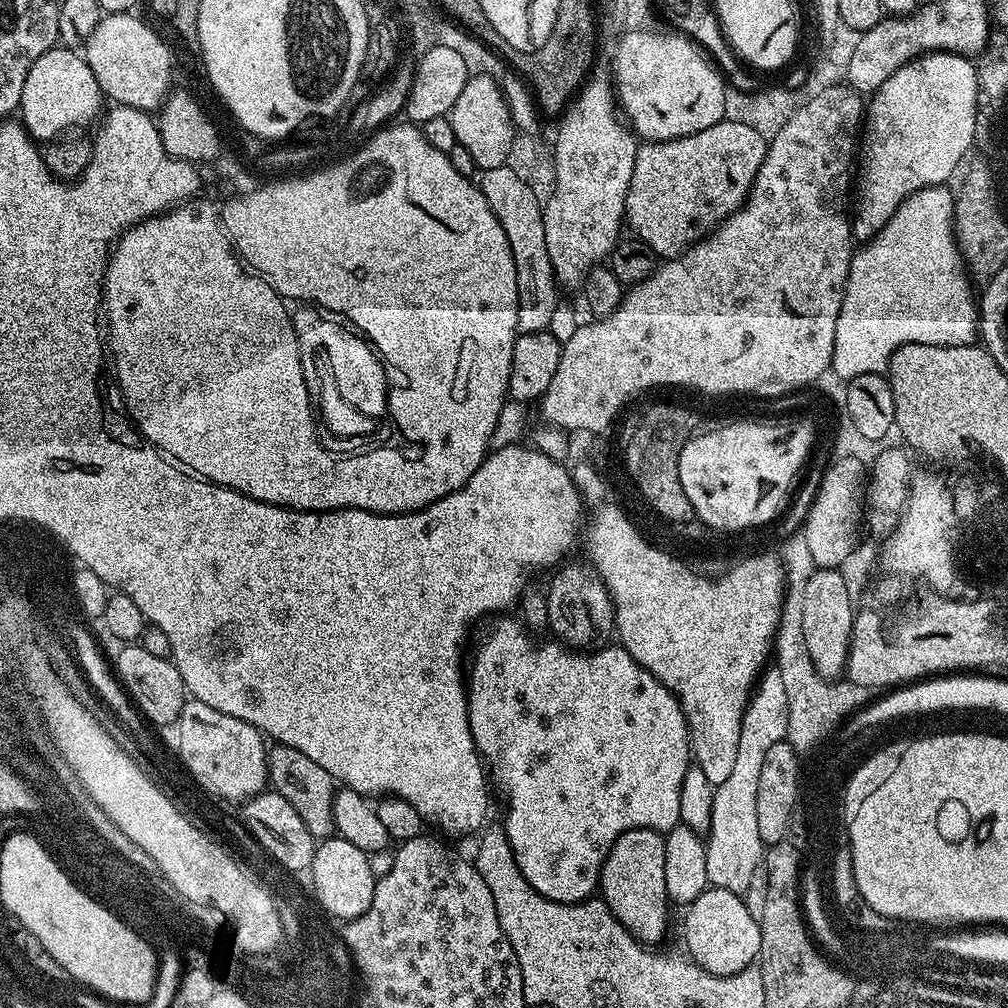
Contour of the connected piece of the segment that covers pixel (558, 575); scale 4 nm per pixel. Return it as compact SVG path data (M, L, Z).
M587 563L567 564L551 573L552 585L546 591L548 628L559 643L573 650L592 650L607 645L611 641L608 639L613 639L616 618L608 588L600 580L595 568Z

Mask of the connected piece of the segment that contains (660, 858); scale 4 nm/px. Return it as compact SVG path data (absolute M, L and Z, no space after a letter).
M635 828L622 834L608 851L606 862L600 871L599 895L608 909L628 927L628 931L645 946L656 946L668 932L668 907L670 901L666 894L666 846L664 836L653 828Z

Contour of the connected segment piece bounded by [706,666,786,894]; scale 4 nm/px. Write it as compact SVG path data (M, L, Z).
M769 667L757 679L752 697L748 699L734 767L726 777L726 782L715 785L712 821L706 833L706 874L709 885L713 888L743 894L750 886L754 869L765 859L766 845L758 834L758 778L762 761L766 758L766 750L769 750L769 745L784 730L784 693L785 685L778 668Z

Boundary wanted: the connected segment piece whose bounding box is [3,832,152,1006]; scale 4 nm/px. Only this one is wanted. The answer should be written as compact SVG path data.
M20 832L8 838L10 843L4 850L3 860L3 891L8 907L40 936L68 969L76 975L82 974L84 980L91 980L96 988L108 992L110 1001L125 1000L130 1006L140 1006L140 996L148 996L148 988L152 988L152 956L148 956L148 948L144 948L144 944L132 936L132 928L122 920L112 920L111 913L101 911L96 904L80 896L72 888L72 883L60 875L58 863L37 847L36 836Z

